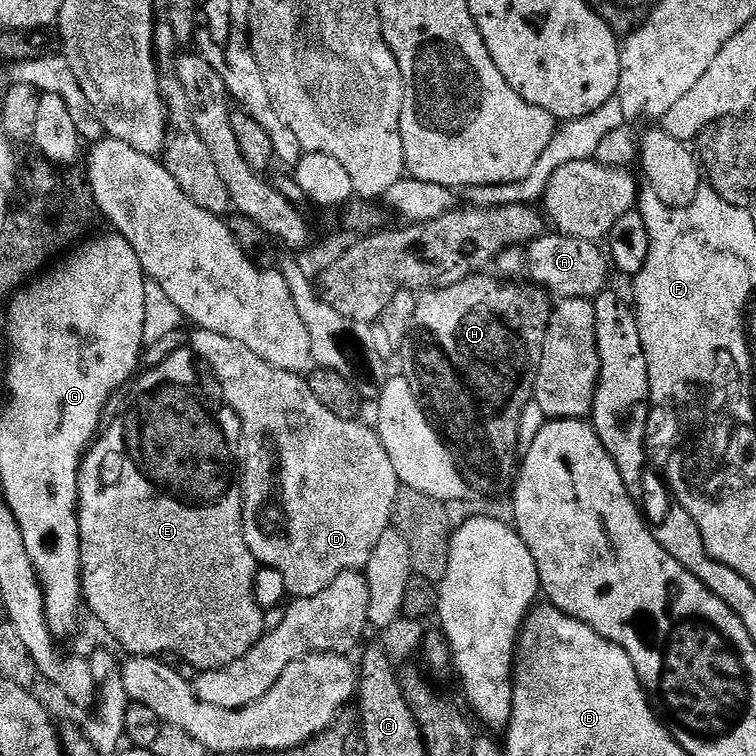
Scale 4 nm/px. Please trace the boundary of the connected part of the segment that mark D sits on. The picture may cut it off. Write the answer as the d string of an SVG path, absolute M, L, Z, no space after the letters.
M205 328L193 331L193 333L193 336L190 336L190 347L193 353L203 363L204 360L208 363L209 370L216 375L214 377L215 383L224 391L224 400L240 419L244 537L246 538L246 546L250 546L254 558L263 567L278 570L278 574L282 574L282 578L286 581L288 596L297 600L310 598L314 594L322 594L322 590L326 590L326 586L330 586L330 582L334 582L334 578L338 578L338 574L367 569L370 554L374 554L374 546L378 546L378 538L382 538L382 534L393 523L396 499L400 497L402 491L400 479L394 470L394 462L390 460L386 446L382 444L379 431L375 427L367 428L366 425L360 424L359 419L343 420L338 418L338 414L330 414L330 410L326 410L326 406L322 406L322 402L318 402L318 398L314 398L314 390L310 390L307 379L303 375L278 370L274 366L262 362L262 358L258 358L258 354L254 354L254 350L246 350L246 346L242 346L230 338L222 338L222 334L214 334Z

